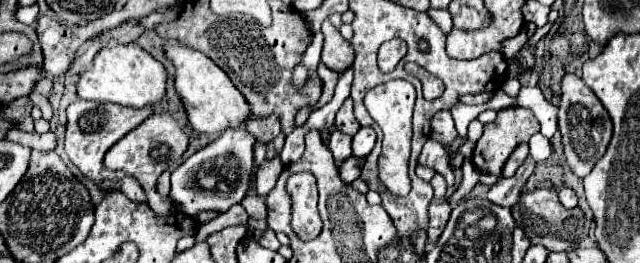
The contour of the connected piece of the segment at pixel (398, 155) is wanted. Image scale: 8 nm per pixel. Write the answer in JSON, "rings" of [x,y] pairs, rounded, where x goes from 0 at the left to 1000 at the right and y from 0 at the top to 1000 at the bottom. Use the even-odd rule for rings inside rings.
{"rings":[[[631,300],[597,316],[584,338],[578,338],[572,361],[572,414],[600,506],[597,582],[591,605],[591,673],[594,673],[594,696],[620,745],[634,745],[642,719],[638,605],[641,605],[642,582],[647,376],[650,376],[650,346],[647,346],[644,316],[638,316]]]}

